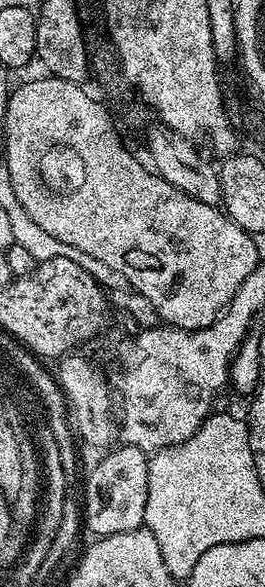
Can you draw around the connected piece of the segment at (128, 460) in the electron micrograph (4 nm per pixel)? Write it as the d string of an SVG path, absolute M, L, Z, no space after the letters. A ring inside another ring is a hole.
M119 444L112 454L107 454L91 471L85 474L81 486L83 518L92 535L120 534L143 526L145 500L149 496L149 454L140 446Z

